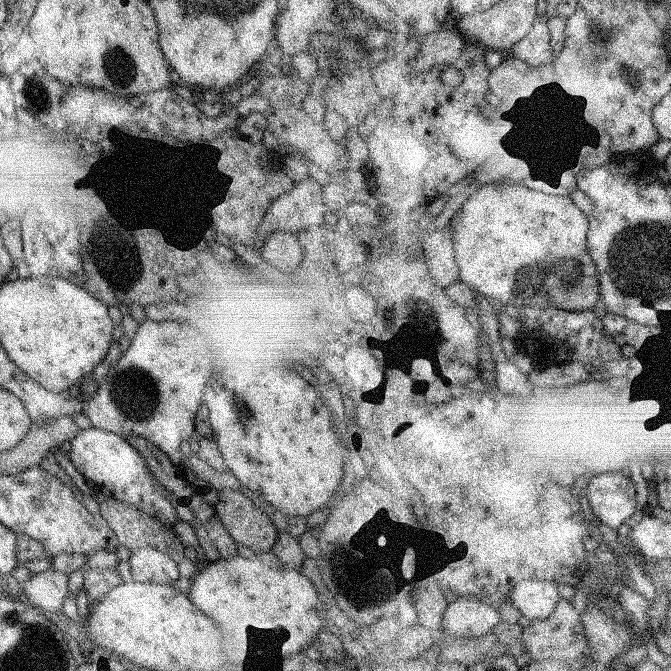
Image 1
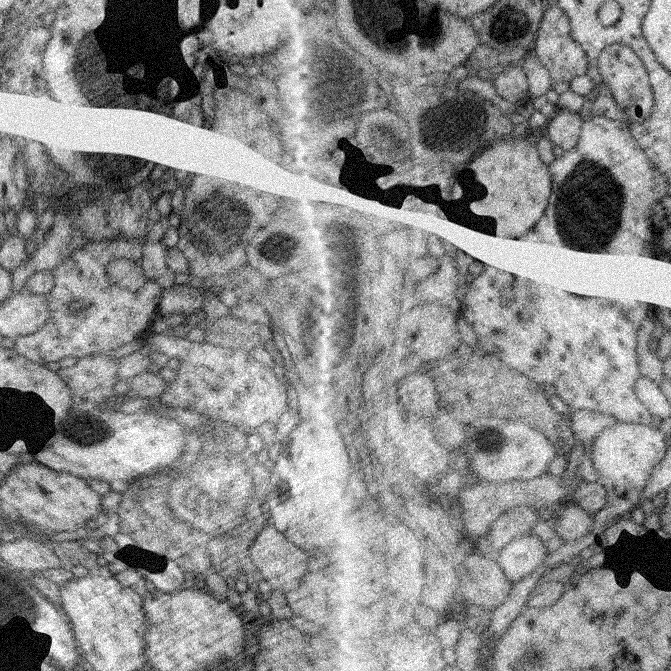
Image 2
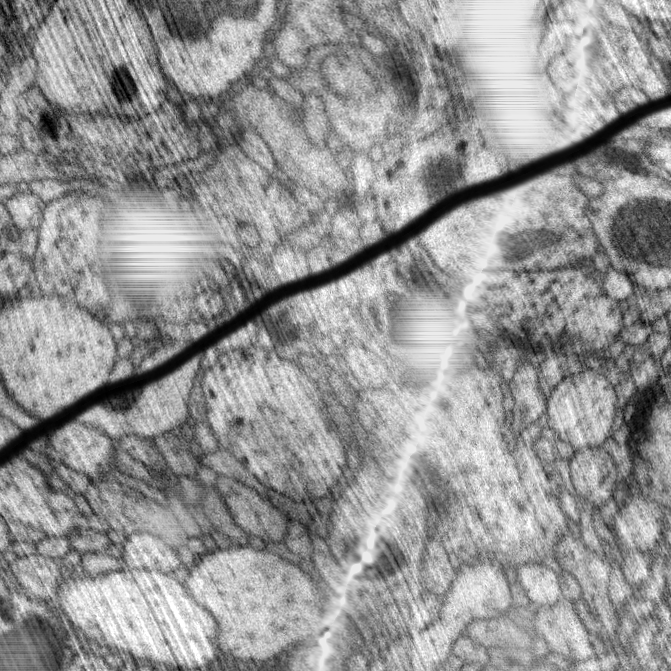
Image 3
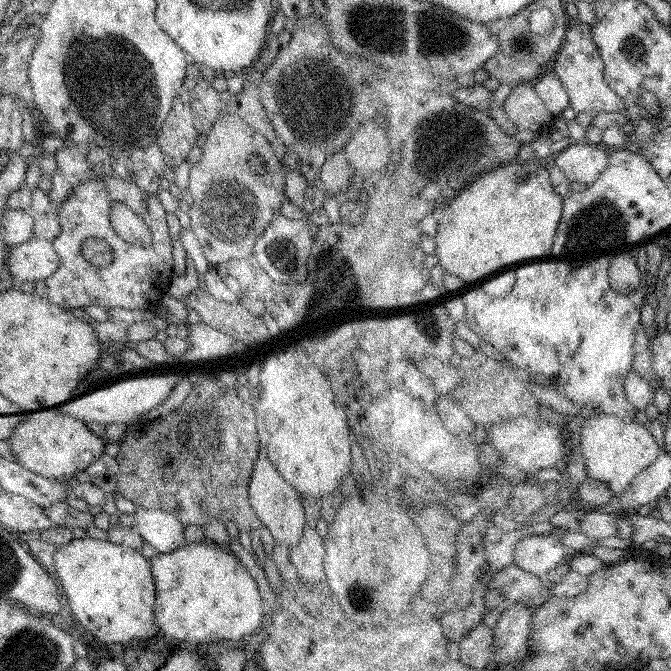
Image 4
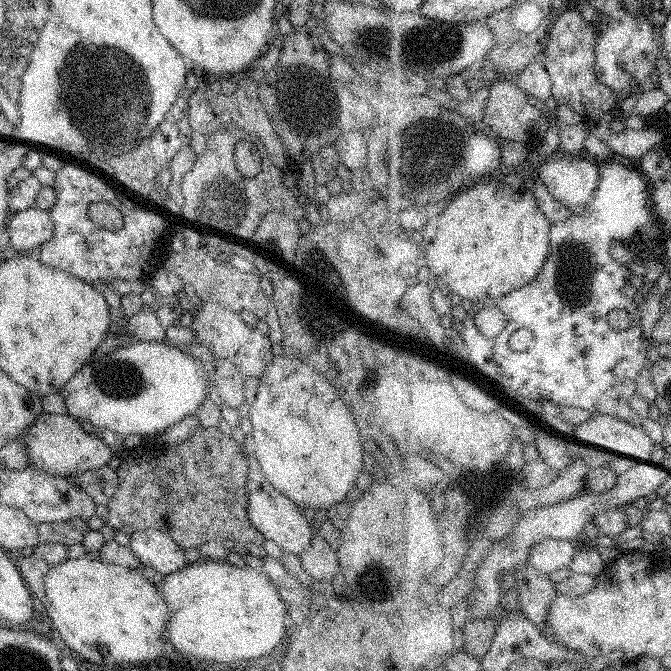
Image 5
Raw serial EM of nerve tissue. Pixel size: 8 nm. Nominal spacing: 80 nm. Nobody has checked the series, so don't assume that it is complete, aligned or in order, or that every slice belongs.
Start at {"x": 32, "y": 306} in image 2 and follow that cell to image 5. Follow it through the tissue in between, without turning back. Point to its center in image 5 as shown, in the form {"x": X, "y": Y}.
{"x": 27, "y": 229}

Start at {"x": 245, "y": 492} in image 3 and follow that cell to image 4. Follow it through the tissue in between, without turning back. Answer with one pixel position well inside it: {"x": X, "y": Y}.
{"x": 281, "y": 509}

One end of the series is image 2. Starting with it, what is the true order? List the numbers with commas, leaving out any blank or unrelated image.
2, 4, 5, 3, 1

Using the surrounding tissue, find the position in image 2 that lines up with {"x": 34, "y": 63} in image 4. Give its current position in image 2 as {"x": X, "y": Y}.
{"x": 41, "y": 57}

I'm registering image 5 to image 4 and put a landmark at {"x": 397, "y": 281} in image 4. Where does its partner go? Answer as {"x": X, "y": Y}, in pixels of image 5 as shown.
{"x": 385, "y": 282}

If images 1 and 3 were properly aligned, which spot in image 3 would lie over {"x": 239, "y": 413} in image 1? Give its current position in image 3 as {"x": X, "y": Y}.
{"x": 229, "y": 397}

